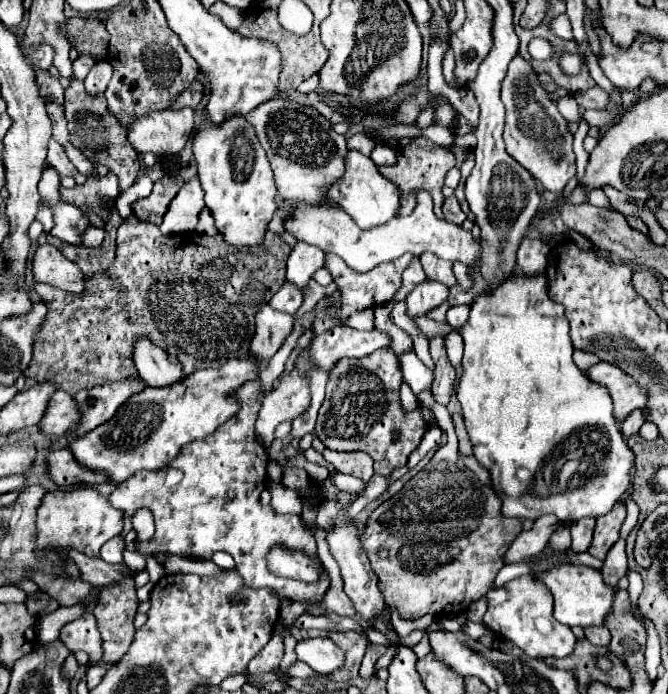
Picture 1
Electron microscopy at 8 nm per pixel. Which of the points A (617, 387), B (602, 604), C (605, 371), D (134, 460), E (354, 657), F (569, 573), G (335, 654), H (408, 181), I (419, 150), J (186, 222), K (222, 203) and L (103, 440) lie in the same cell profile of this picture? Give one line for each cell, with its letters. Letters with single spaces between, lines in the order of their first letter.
A C
B F
D L
E
G
H I
J
K

